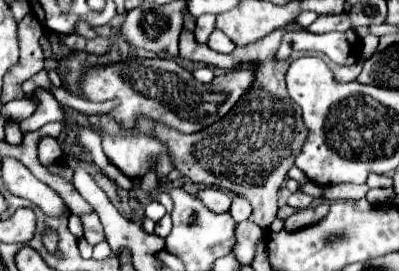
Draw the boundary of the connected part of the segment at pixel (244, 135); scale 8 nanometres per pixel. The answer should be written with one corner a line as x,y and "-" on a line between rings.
293,22
288,26
267,34
255,44
247,44
243,48
235,48
231,54
221,54
211,50
207,44
197,44
193,34
185,34
179,40
179,54
193,62
203,62
217,68
231,68
231,60
241,60
255,64
255,82
243,94
243,98
229,110
225,118
201,130
199,134
181,134
163,124
153,124
149,118
139,118
137,128
133,132
153,134
167,142
171,150
171,158
175,168
183,172
191,182
203,186
219,186
231,190
239,196
245,196
251,206
251,222
263,226
265,230
277,216
277,190
281,182
287,178
287,170
295,162
295,154
299,154
299,146
303,138
307,138
307,130
303,130
301,110
289,98
285,88
285,72
291,64
291,58
277,60
277,48
282,36
288,31
300,30
301,26

